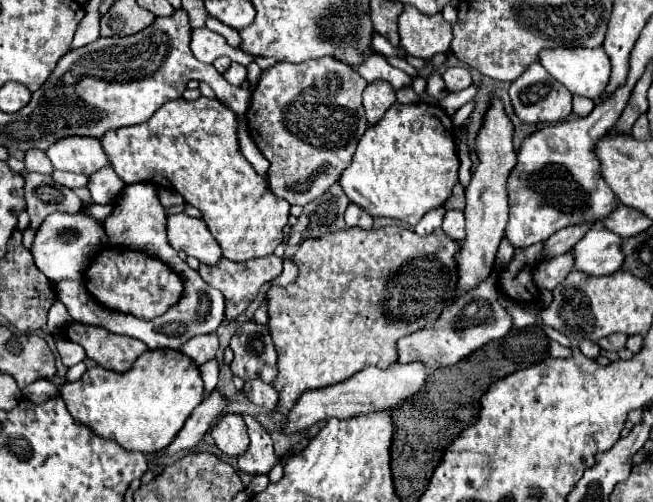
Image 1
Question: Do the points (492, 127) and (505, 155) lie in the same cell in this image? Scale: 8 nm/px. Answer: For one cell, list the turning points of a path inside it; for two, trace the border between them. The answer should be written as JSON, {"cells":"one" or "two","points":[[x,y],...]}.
{"cells":"one","points":[[495,142]]}

